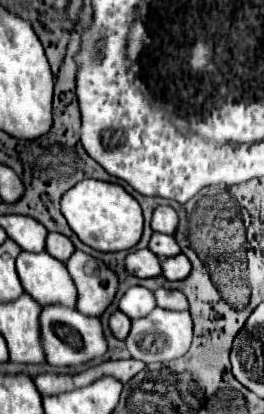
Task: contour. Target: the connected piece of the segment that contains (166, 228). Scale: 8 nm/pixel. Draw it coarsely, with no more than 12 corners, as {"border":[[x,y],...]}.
{"border":[[157,207],[151,217],[153,231],[173,235],[175,209]]}

